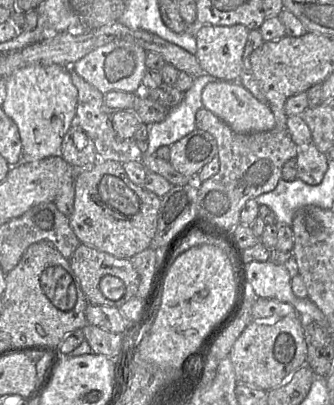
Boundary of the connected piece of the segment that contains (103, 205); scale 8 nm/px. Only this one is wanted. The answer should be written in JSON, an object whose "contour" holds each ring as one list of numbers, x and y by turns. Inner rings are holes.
{"contour":[[101,158,92,166,76,171,73,181,74,208,68,220,80,243,124,259,148,249,157,229,161,197,132,183,123,165,112,160]]}

